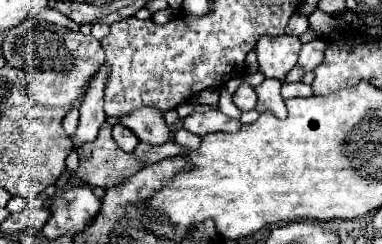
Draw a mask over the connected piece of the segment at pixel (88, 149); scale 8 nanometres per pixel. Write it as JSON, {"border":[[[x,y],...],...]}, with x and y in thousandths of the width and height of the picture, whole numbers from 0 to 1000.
{"border":[[[267,512],[241,586],[204,602],[204,643],[209,684],[194,701],[194,725],[230,766],[288,775],[377,684],[377,668],[356,652],[351,619],[330,627],[304,594],[293,570],[293,512]]]}

